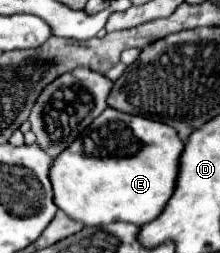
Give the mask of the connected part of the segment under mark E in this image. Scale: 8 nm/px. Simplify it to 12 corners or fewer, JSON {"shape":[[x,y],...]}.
{"shape":[[106,108],[50,168],[84,226],[154,220],[176,130]]}

